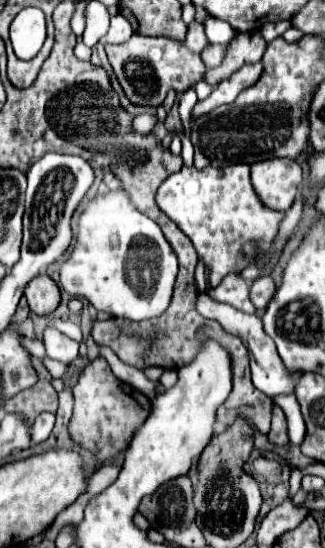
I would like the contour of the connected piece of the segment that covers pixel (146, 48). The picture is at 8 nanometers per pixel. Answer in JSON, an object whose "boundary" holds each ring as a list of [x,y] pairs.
{"boundary":[[[192,22],[188,26],[186,38],[182,40],[182,44],[166,36],[152,38],[152,36],[142,36],[134,32],[132,38],[124,44],[118,44],[118,46],[108,44],[106,54],[126,98],[136,106],[158,108],[170,90],[174,90],[176,94],[182,94],[188,88],[192,88],[200,80],[200,76],[204,76],[206,68],[200,60],[200,52],[206,44],[208,40],[204,36],[202,24]]]}

